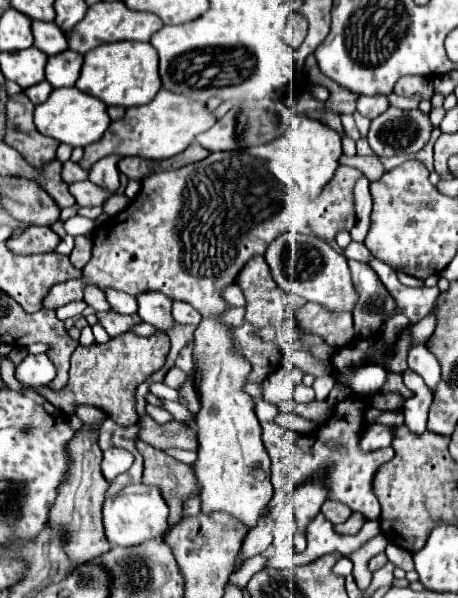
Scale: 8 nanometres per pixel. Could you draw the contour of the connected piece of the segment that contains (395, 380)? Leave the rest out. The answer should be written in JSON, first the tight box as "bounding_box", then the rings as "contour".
{"bounding_box":[383,373,413,399],"contour":[[[389,373],[389,377],[387,377],[387,383],[385,383],[383,391],[385,391],[385,393],[389,393],[389,391],[397,391],[397,393],[401,393],[405,399],[413,395],[413,393],[411,393],[411,391],[409,391],[409,389],[403,385],[403,381],[401,381],[401,375],[397,375],[397,373]]]}

